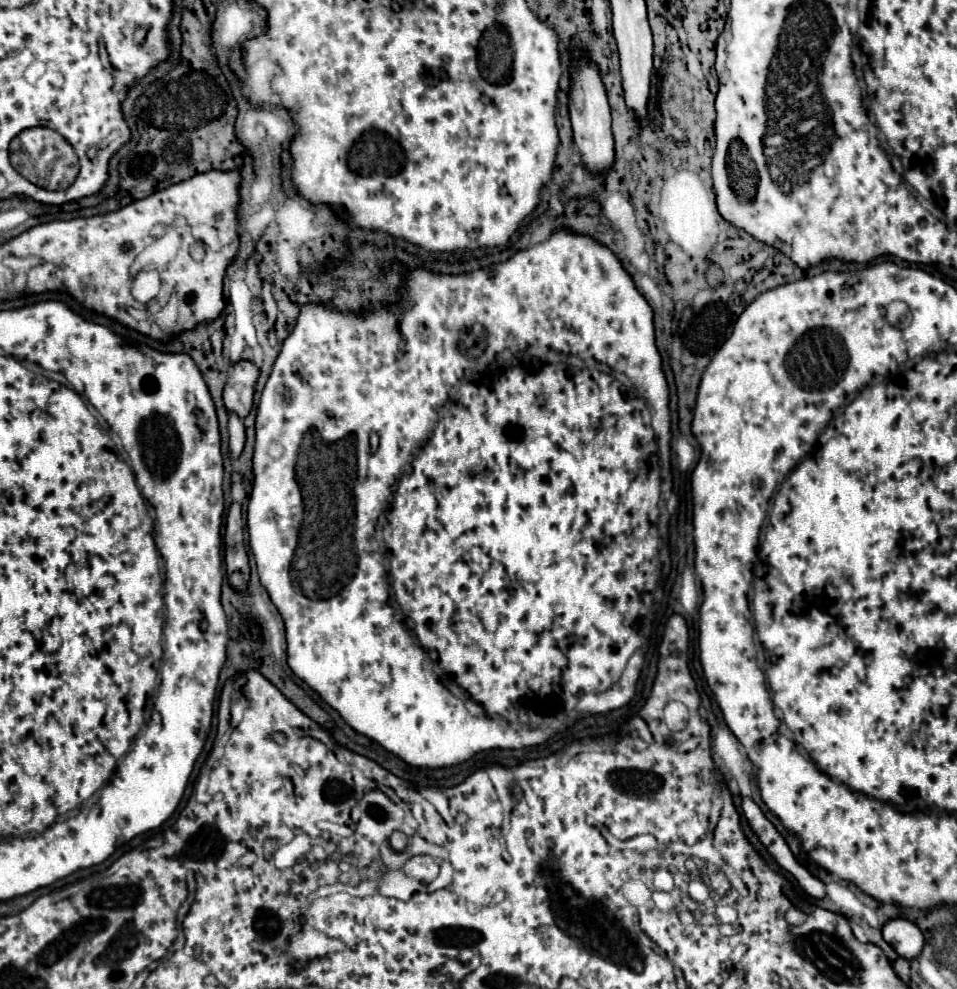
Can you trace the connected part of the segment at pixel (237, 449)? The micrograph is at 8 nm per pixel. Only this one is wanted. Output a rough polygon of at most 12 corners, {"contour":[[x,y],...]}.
{"contour":[[237,414],[228,421],[229,451],[239,457],[245,446],[245,426]]}

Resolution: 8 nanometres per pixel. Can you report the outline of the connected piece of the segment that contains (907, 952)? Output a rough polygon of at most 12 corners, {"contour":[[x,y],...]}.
{"contour":[[903,918],[883,926],[883,938],[901,958],[917,958],[921,930]]}

